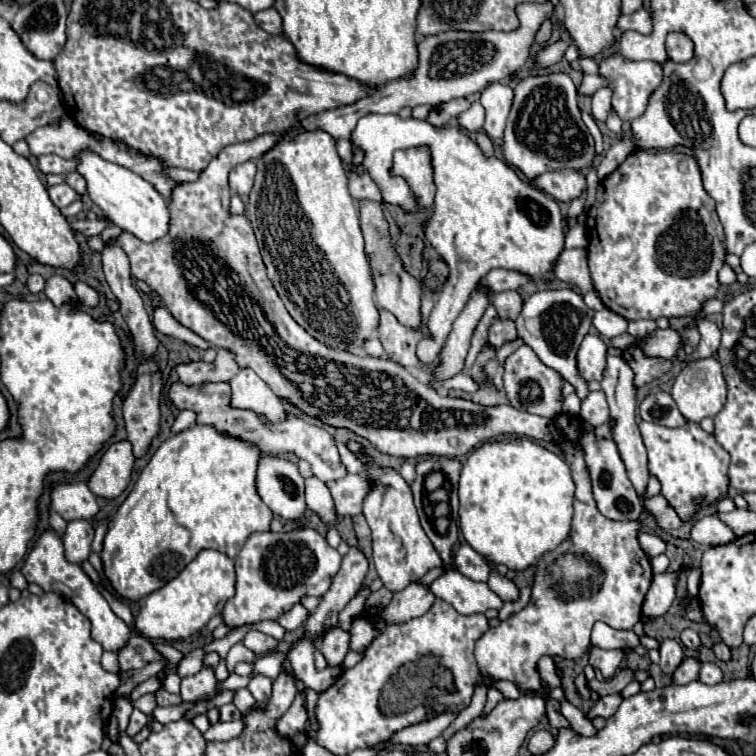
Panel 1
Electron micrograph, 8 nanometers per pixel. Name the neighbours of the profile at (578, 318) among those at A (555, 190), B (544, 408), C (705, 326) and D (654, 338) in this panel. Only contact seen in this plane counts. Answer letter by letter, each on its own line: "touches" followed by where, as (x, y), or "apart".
A: apart
B: touches (544, 362)
C: apart
D: apart

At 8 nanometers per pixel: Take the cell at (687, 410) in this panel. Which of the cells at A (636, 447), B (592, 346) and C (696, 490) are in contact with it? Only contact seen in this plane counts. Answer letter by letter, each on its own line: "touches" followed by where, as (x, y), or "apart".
A: apart
B: apart
C: touches (693, 421)

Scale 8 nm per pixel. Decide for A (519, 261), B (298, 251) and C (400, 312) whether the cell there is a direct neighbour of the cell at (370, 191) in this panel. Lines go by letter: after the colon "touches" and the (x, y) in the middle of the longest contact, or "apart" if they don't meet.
A: touches (376, 183)
B: touches (348, 188)
C: touches (370, 199)

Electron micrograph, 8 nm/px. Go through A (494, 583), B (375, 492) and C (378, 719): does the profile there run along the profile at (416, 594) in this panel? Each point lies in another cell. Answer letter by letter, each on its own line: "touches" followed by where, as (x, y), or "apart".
A: apart
B: touches (405, 587)
C: touches (407, 619)

